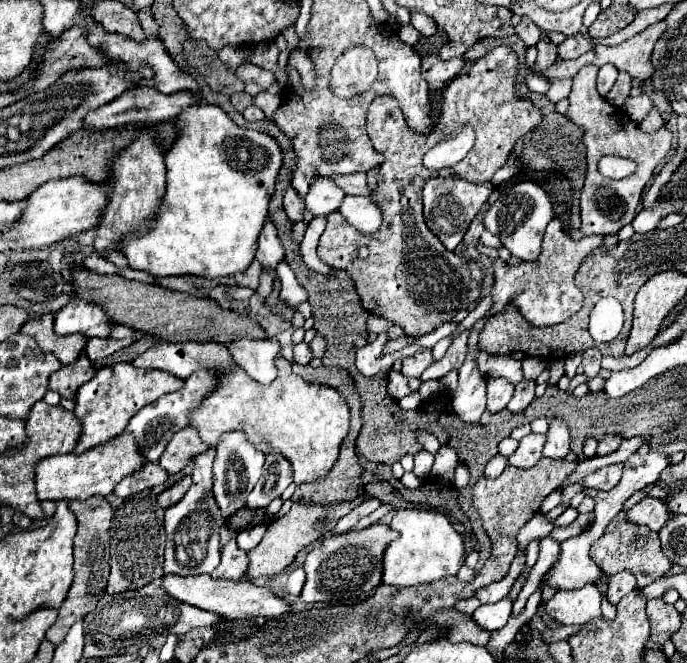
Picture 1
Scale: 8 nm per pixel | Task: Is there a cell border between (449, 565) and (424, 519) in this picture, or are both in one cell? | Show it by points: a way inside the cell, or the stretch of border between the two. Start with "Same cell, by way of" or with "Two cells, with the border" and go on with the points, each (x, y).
Same cell, by way of (440, 543)

